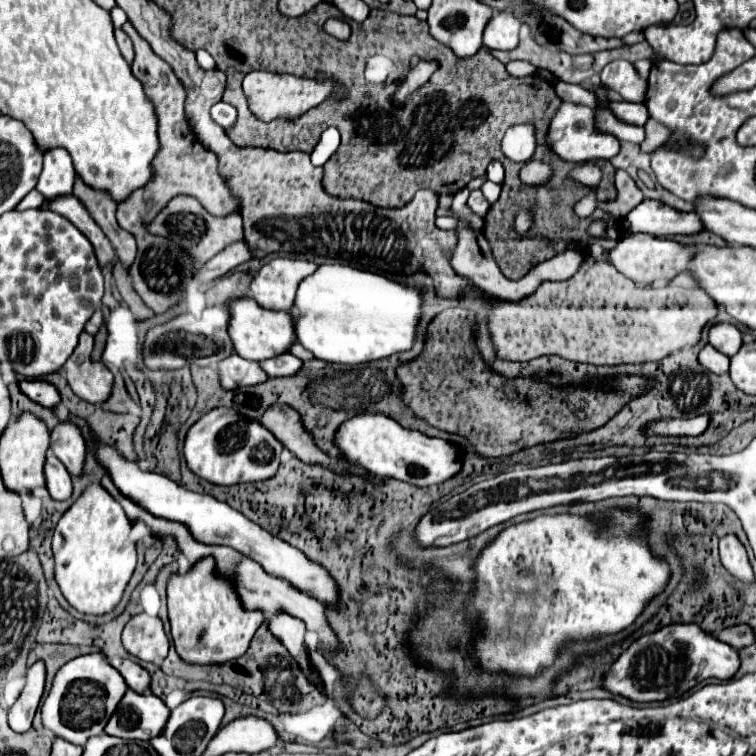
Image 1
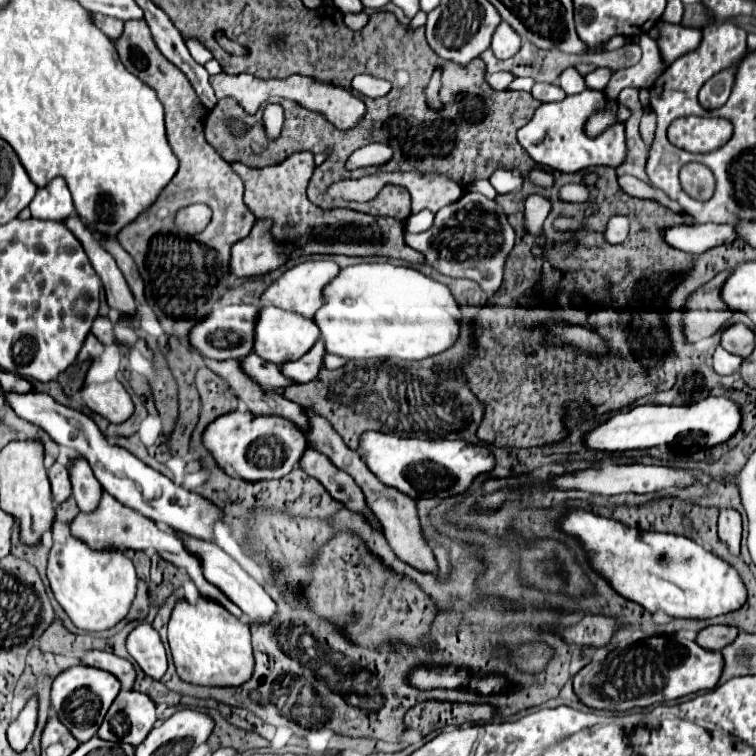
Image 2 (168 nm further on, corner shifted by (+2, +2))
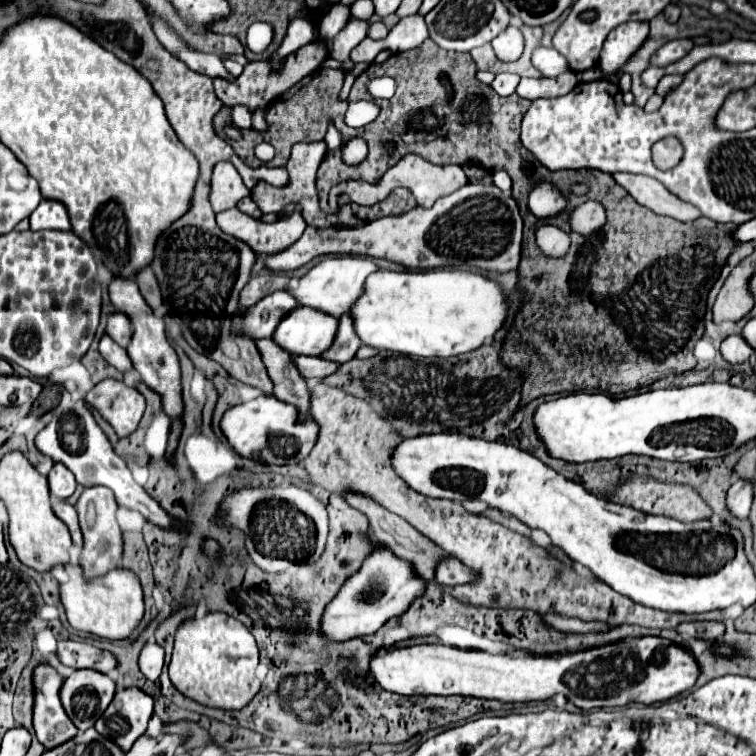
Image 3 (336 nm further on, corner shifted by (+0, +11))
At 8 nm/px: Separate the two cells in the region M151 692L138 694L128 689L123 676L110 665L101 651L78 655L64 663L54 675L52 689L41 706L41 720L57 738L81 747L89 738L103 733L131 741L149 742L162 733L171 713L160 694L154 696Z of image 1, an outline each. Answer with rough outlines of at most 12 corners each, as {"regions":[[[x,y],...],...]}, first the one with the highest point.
{"regions":[[[104,653],[54,675],[41,706],[57,738],[84,747],[104,727],[126,681]],[[126,690],[105,734],[149,742],[171,712],[160,694]]]}

